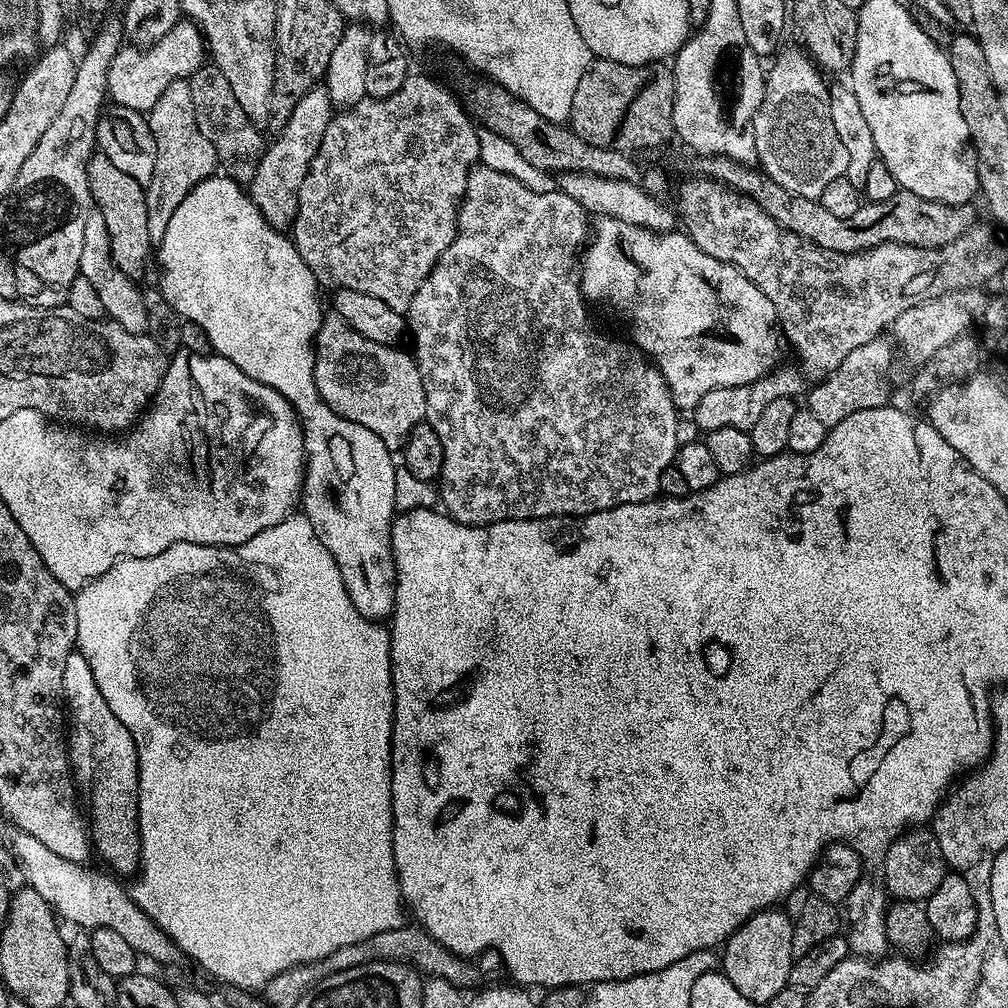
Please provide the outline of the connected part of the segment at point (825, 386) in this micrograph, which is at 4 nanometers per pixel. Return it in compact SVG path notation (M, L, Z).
M877 338L863 346L858 346L823 380L817 381L807 393L806 408L824 424L826 429L832 428L843 418L858 410L885 407L891 400L890 386L886 378L892 360L893 343L885 338Z

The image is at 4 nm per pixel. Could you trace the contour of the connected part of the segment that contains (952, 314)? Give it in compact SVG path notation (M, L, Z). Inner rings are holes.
M967 288L961 292L947 292L933 300L922 302L910 310L906 310L899 316L890 329L895 343L904 351L904 356L908 360L923 362L942 350L950 342L954 342L959 336L965 335L972 324L972 320L979 321L988 309L989 297L983 296L985 293L978 288Z

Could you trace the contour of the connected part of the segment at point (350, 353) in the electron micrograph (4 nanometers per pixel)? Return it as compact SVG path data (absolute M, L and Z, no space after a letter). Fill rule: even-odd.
M334 311L325 315L316 335L314 378L320 399L342 418L358 422L358 426L366 426L366 430L374 430L384 445L393 450L403 449L413 426L423 424L426 420L426 390L422 386L422 374L415 359L409 353L407 356L406 353L399 352L400 350L391 344L379 344L370 342L370 338L362 338L358 330L351 328Z

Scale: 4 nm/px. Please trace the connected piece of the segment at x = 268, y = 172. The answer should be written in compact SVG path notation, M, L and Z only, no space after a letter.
M312 87L297 102L289 120L279 129L280 137L265 147L262 162L258 162L258 171L254 173L246 191L254 206L258 206L258 210L266 218L266 222L270 222L270 226L288 230L296 221L300 187L306 178L308 167L314 162L314 154L318 154L318 146L326 134L326 126L330 126L333 115L334 105L327 88Z

